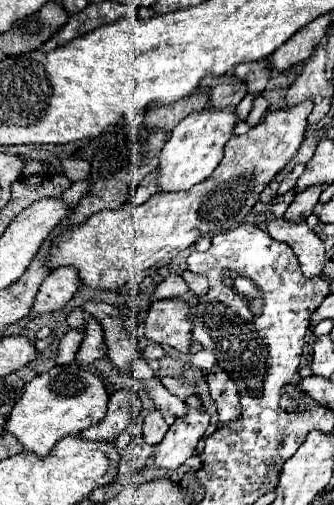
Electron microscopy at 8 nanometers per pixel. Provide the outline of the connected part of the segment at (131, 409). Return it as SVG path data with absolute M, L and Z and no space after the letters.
M117 390L111 394L107 404L107 416L97 422L93 428L87 428L79 434L83 440L99 440L99 442L113 442L117 436L137 418L141 412L141 400L131 390Z

